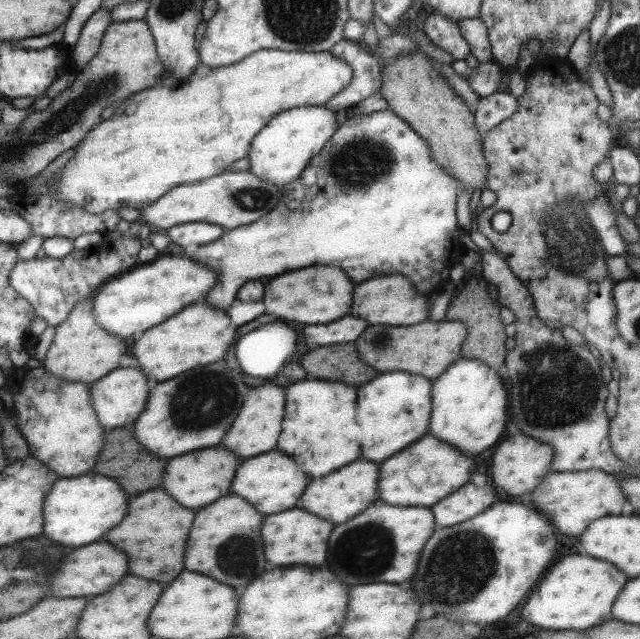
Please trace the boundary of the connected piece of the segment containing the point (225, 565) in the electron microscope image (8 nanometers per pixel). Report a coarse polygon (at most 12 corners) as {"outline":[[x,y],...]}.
{"outline":[[240,495],[196,513],[186,569],[230,587],[272,569]]}

